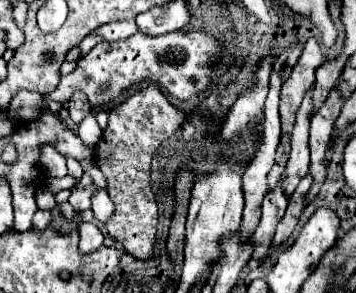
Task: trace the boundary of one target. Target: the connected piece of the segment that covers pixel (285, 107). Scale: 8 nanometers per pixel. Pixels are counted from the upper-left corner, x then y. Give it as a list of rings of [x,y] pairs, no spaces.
[[[310,38],[306,42],[306,48],[298,60],[298,64],[294,66],[290,78],[282,84],[282,92],[280,92],[280,118],[282,118],[282,140],[280,146],[276,150],[276,162],[272,166],[270,172],[270,188],[276,186],[278,178],[282,176],[284,168],[286,168],[286,160],[288,160],[288,152],[290,152],[290,134],[296,122],[296,112],[302,104],[302,98],[306,94],[306,90],[314,84],[316,78],[316,70],[318,66],[322,66],[328,58],[322,54],[322,48],[318,46],[316,38]]]

